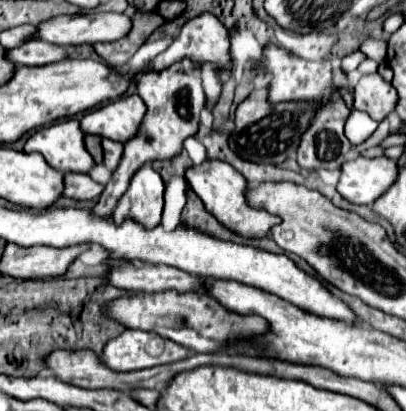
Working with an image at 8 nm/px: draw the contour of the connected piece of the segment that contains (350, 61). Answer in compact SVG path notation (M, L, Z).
M355 51L355 53L347 55L347 57L343 57L343 61L341 61L341 67L343 67L343 71L345 71L345 73L349 73L349 71L357 69L357 67L359 67L359 63L361 63L363 59L365 59L365 55L363 55L361 51Z

